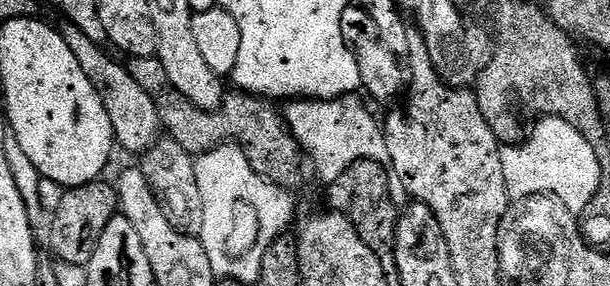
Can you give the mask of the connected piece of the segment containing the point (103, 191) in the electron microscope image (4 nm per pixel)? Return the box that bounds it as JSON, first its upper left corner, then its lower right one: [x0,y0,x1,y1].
[47,178,118,268]

